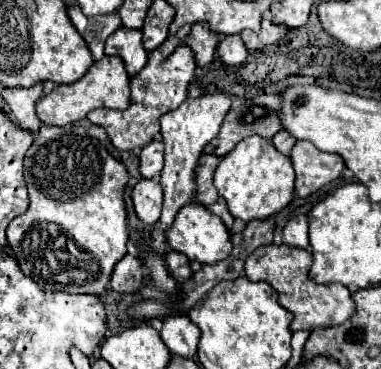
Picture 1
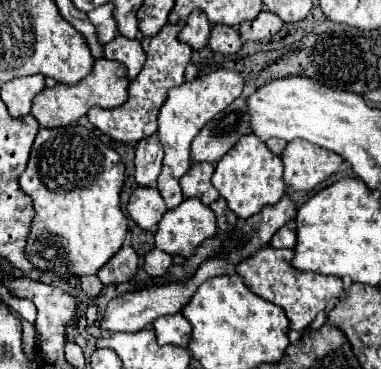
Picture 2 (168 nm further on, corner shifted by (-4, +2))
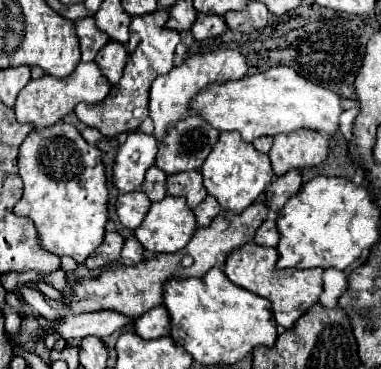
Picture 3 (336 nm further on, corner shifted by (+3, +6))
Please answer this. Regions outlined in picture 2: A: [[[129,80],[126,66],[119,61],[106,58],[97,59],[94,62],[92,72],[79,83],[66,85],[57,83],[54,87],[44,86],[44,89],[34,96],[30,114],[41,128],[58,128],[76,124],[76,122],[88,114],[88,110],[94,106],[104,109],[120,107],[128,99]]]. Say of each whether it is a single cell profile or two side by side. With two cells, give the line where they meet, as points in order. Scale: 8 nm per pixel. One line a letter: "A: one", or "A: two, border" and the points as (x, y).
A: one

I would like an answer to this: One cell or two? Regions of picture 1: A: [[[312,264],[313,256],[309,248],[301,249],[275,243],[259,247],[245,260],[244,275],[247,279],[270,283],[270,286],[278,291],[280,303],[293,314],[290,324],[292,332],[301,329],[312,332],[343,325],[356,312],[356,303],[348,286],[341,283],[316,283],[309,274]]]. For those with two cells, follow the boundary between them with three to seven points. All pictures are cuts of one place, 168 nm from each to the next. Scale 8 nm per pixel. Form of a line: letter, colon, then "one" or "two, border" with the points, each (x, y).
A: one

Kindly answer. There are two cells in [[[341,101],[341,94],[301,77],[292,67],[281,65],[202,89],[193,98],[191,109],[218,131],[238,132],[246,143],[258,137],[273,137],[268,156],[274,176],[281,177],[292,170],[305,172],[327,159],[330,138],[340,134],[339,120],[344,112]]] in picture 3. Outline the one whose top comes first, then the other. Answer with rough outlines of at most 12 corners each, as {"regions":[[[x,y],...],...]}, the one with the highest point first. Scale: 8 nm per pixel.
{"regions":[[[281,65],[202,89],[192,112],[246,143],[340,134],[341,94]],[[322,133],[277,135],[268,154],[274,176],[305,172],[329,156]]]}

